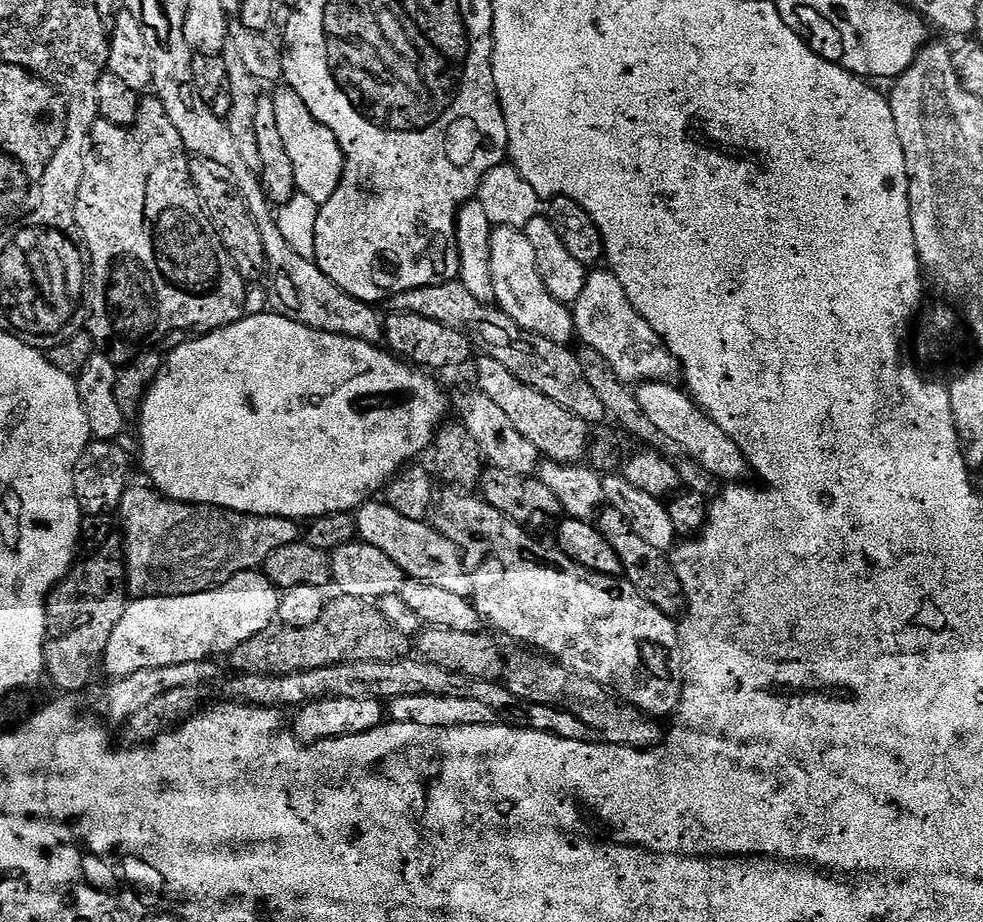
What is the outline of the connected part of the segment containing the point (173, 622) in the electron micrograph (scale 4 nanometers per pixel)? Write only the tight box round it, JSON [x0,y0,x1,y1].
[102,571,281,677]

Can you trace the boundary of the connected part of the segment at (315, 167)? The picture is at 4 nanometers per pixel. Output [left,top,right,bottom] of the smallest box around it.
[272,86,344,205]

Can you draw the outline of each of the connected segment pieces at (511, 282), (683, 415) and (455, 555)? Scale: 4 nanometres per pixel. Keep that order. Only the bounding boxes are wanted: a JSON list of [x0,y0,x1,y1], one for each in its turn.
[[491,226,576,345],[635,382,751,482],[355,502,472,595]]

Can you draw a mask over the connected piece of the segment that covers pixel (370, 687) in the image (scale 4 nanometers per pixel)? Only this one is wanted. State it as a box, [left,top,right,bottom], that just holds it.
[224,658,595,741]

